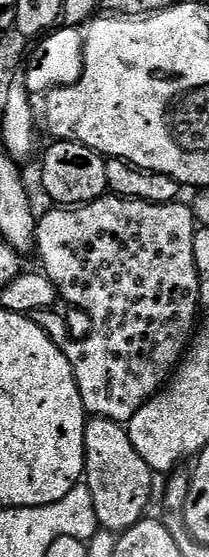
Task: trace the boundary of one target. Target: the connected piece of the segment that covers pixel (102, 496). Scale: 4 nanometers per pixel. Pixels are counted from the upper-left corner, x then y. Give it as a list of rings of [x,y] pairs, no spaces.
[[[92,417],[84,427],[84,476],[83,480],[90,491],[90,499],[94,499],[94,515],[98,515],[101,530],[119,535],[139,521],[145,520],[148,500],[152,497],[152,468],[134,451],[134,443],[130,443],[127,428],[119,421],[111,421],[105,417]]]

